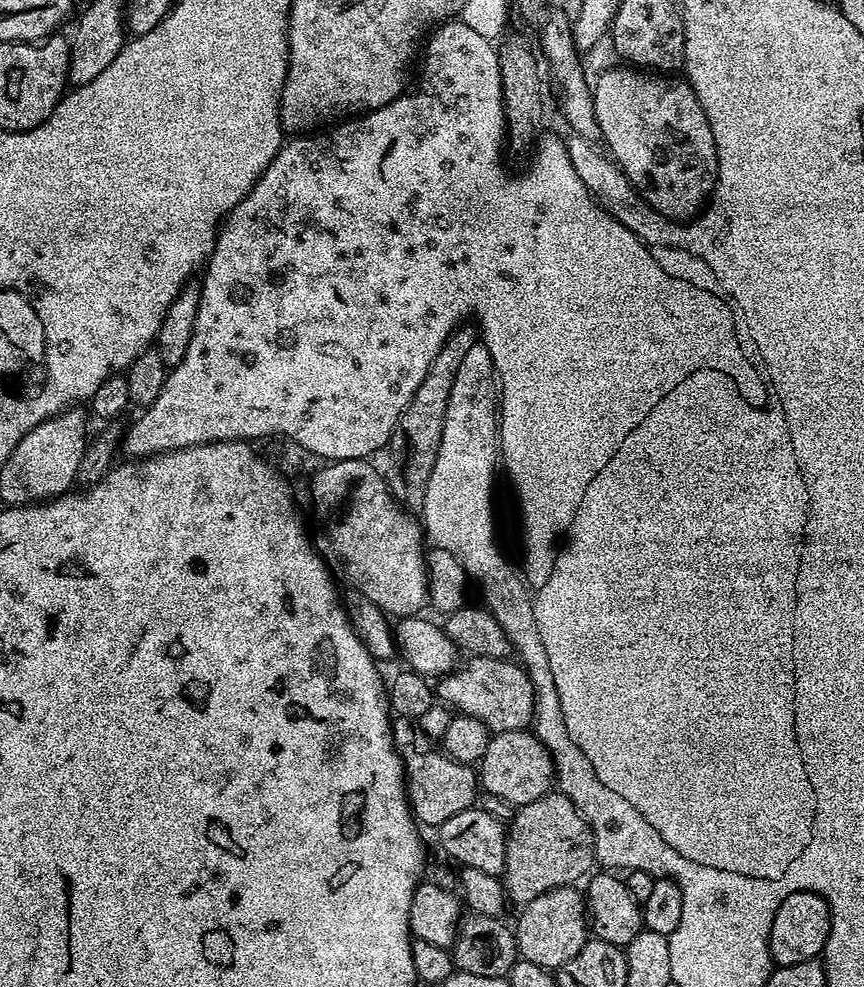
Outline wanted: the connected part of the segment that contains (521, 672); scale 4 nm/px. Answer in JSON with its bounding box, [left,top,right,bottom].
[435,656,536,734]

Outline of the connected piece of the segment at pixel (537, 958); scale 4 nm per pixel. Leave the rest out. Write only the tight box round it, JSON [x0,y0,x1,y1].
[514,885,590,970]

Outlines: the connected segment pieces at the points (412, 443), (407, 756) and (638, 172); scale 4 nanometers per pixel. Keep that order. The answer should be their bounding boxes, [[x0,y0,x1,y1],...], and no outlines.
[[386,322,478,505],[392,716,477,826],[592,66,716,221]]

